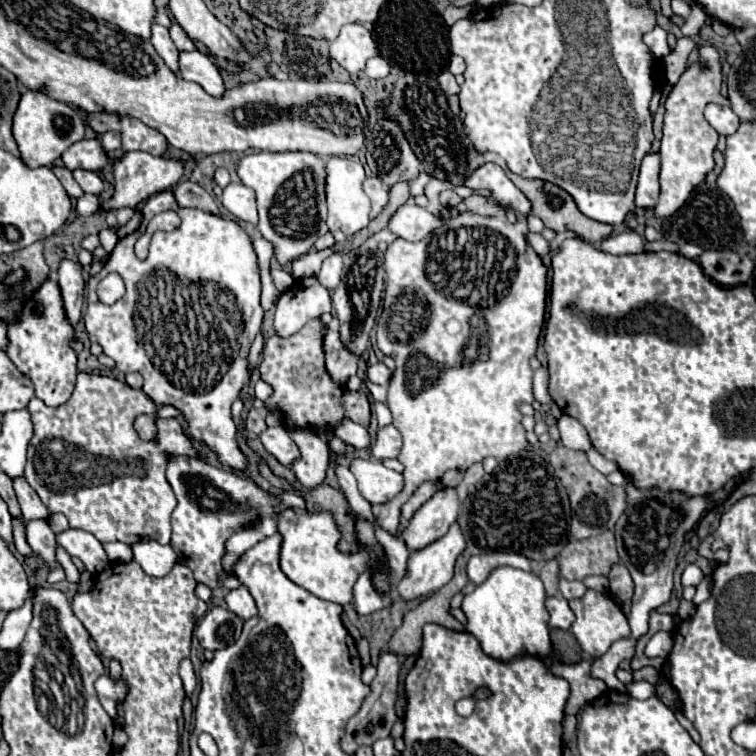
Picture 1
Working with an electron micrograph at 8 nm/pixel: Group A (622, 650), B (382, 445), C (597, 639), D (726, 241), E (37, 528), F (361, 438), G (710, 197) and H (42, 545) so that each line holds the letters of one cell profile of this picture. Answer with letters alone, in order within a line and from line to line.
A
B
C
D G
E H
F

